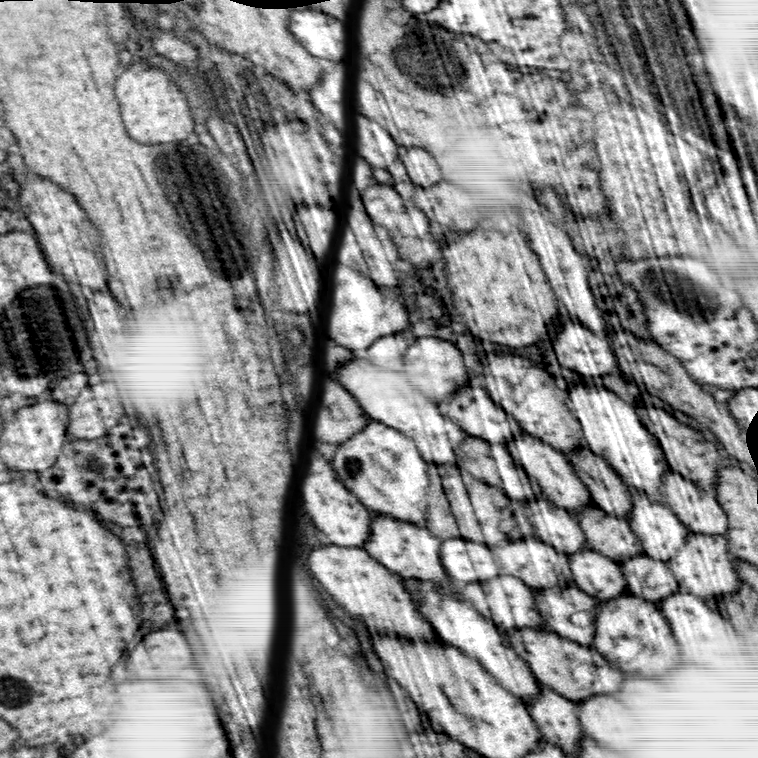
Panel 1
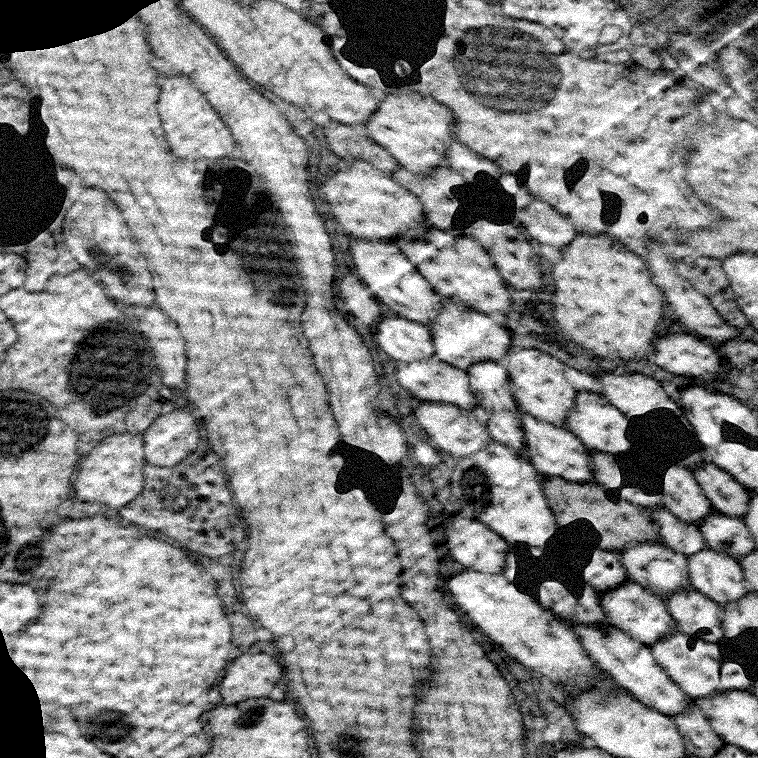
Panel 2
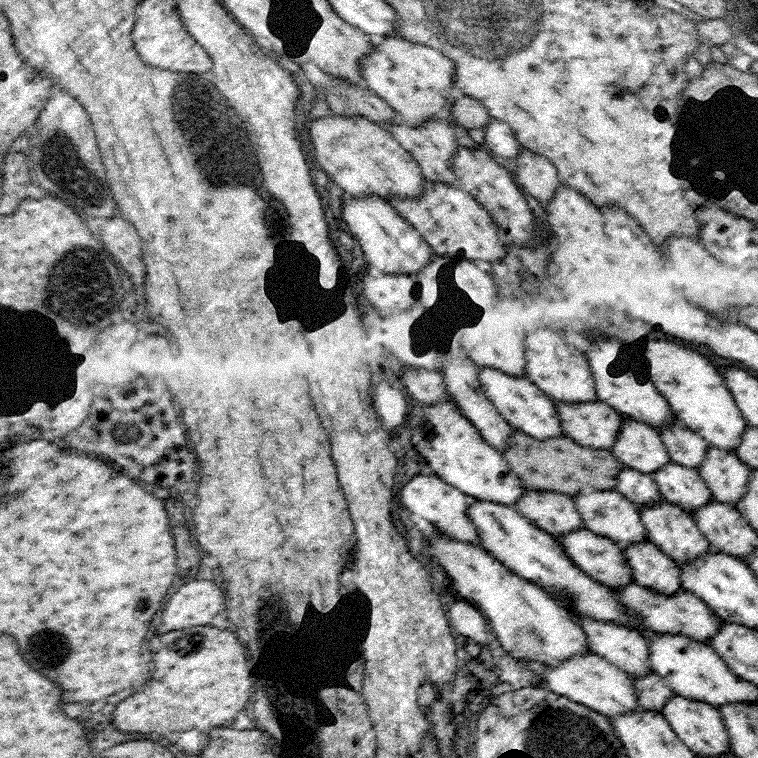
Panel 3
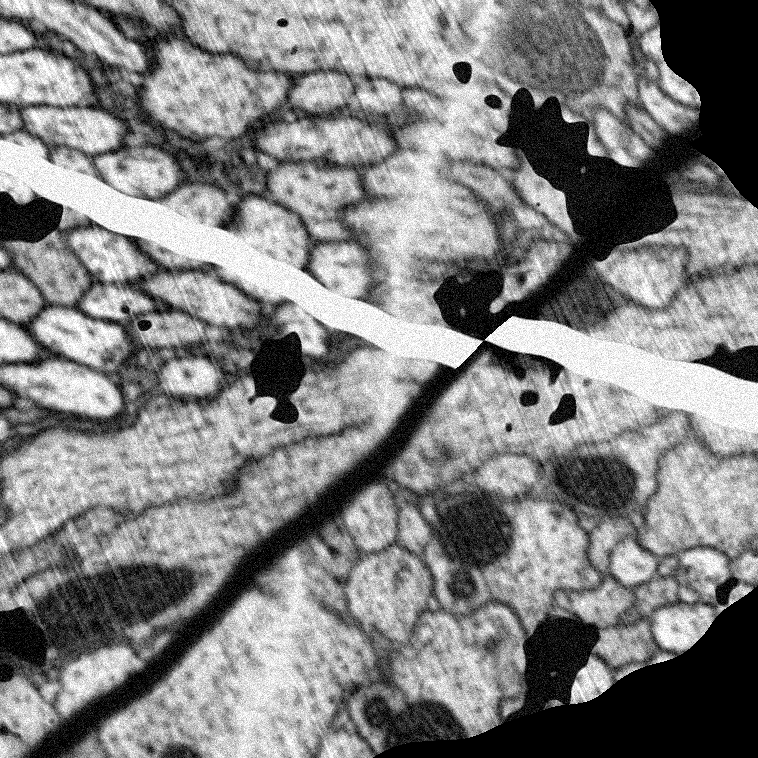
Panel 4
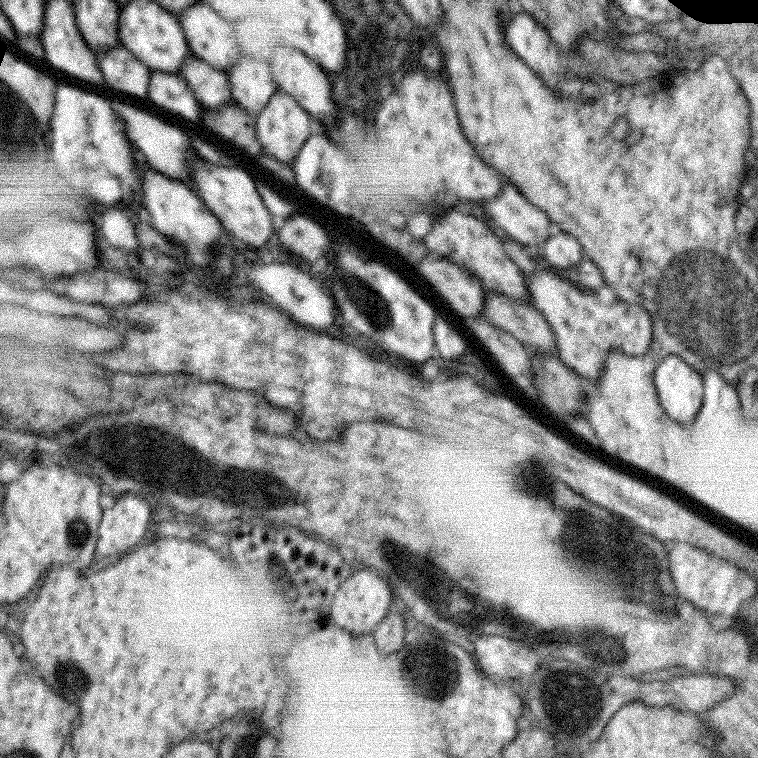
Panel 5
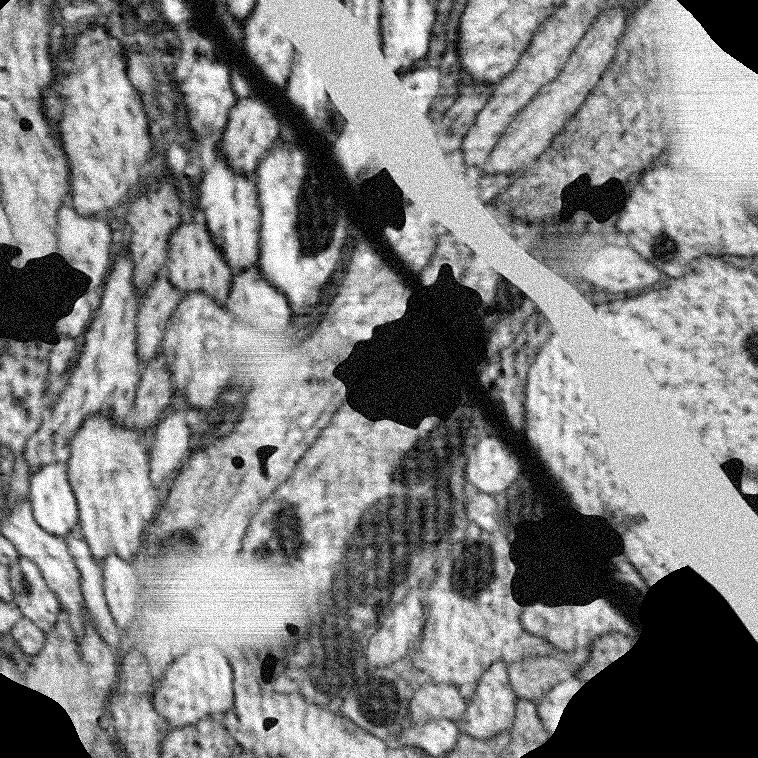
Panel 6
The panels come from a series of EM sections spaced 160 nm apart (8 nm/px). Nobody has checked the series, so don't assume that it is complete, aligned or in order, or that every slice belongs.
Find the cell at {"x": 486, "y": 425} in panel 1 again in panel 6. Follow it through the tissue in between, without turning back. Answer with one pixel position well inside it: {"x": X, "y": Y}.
{"x": 209, "y": 99}

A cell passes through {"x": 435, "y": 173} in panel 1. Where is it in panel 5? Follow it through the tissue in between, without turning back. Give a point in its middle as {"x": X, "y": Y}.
{"x": 563, "y": 252}

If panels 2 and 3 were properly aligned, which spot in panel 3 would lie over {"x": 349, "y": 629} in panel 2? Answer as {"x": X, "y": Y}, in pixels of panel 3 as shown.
{"x": 287, "y": 559}

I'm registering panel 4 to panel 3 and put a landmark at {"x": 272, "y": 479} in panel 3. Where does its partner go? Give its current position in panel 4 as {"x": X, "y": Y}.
{"x": 233, "y": 535}

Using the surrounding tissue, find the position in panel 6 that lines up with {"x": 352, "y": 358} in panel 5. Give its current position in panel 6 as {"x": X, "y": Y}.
{"x": 356, "y": 285}

